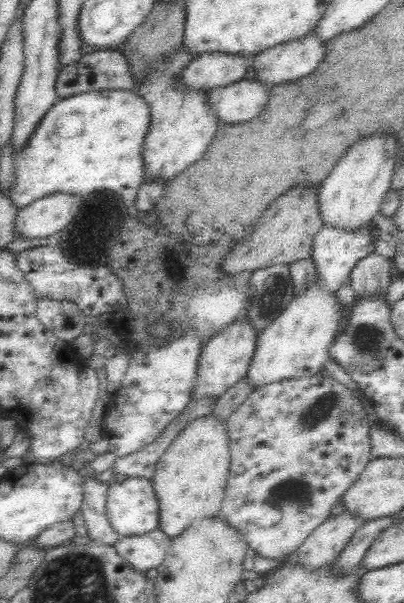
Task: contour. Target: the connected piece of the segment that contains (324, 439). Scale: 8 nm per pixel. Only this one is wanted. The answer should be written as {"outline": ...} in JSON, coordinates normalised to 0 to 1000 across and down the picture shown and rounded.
{"outline":[[[787,619],[748,627],[703,627],[688,633],[668,633],[668,637],[634,642],[629,650],[621,650],[609,663],[562,693],[559,711],[564,711],[564,726],[569,728],[572,766],[545,852],[572,872],[589,877],[599,891],[614,897],[616,907],[644,917],[649,924],[683,925],[730,914],[782,874],[817,857],[817,846],[832,831],[886,796],[896,781],[923,761],[916,697],[911,697],[911,685],[899,678],[896,668],[899,665],[886,663],[861,640],[851,640],[832,627],[814,625],[814,620],[797,624]]]}

